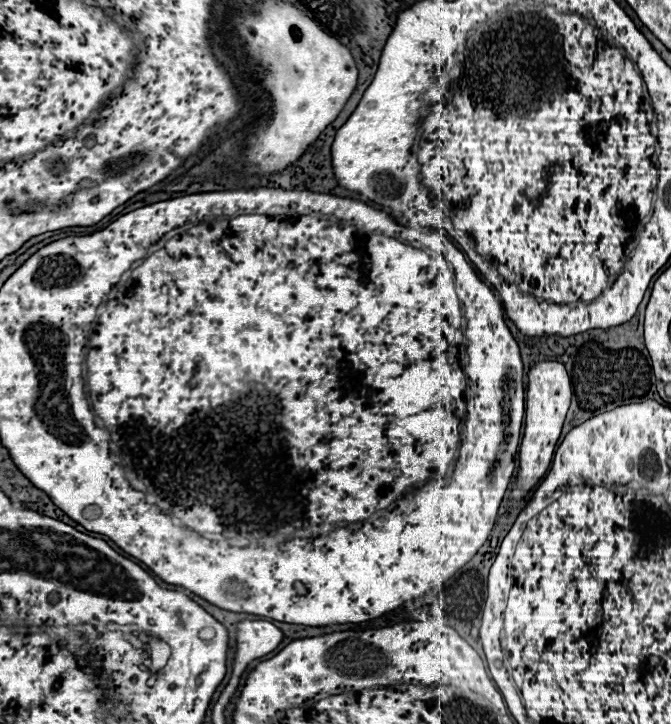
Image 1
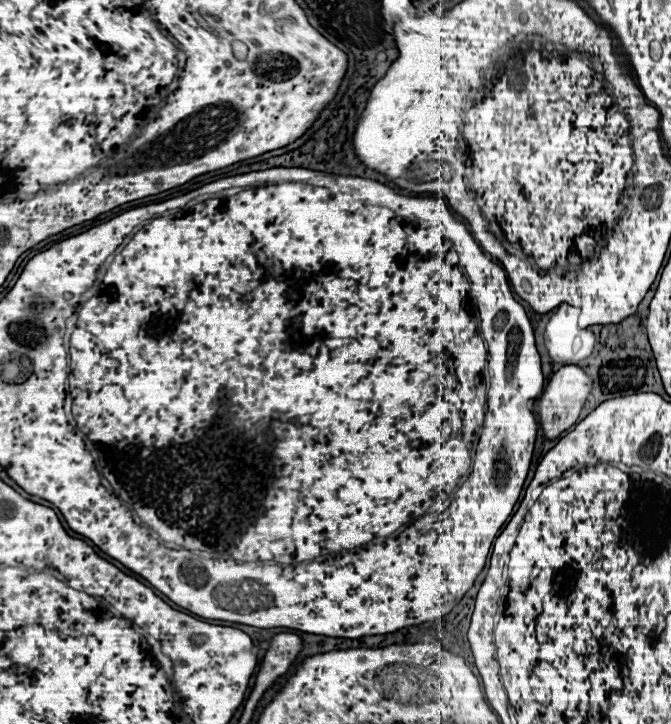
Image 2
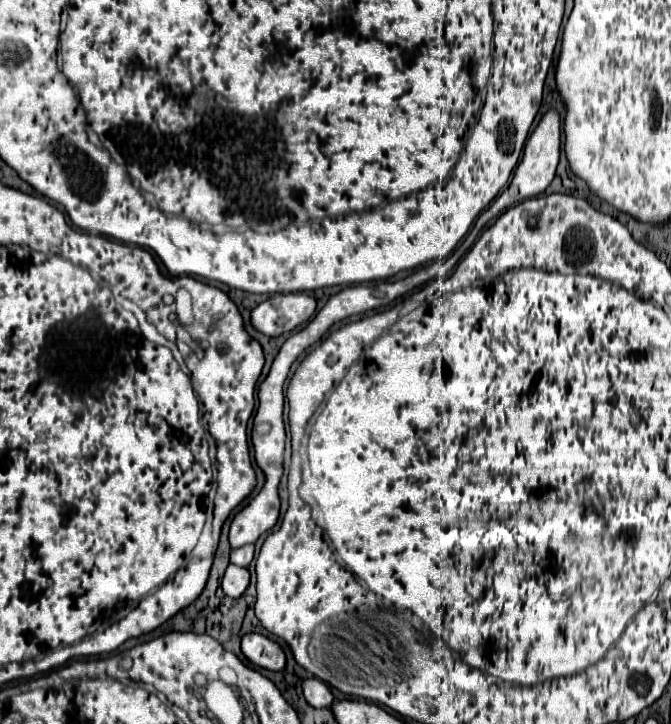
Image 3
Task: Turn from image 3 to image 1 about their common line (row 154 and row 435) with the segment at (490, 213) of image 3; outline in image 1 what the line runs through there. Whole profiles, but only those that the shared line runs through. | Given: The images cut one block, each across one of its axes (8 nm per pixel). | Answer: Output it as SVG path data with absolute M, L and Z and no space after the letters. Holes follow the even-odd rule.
M536 362L528 372L528 392L526 392L526 420L524 420L524 436L518 446L518 472L514 478L514 486L508 496L506 510L514 510L518 502L534 489L534 486L546 475L550 460L556 450L556 442L560 438L560 430L570 408L572 398L572 384L570 376L560 362Z

